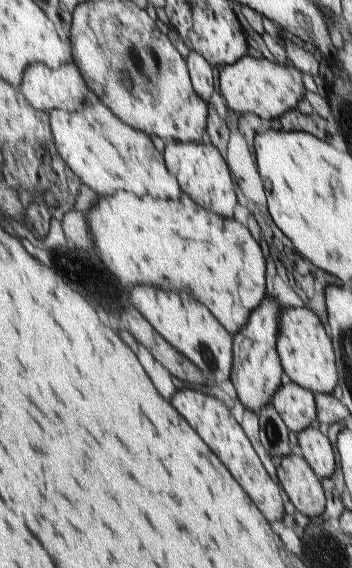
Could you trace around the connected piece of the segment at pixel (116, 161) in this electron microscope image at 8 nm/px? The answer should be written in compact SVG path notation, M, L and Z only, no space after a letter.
M94 96L85 99L82 107L72 112L54 109L49 114L54 142L63 161L97 195L101 195L103 189L133 195L141 193L165 201L179 201L183 197L182 189L174 174L166 168L164 161L166 142L161 137L157 135L149 137L146 133L131 129L130 125Z

